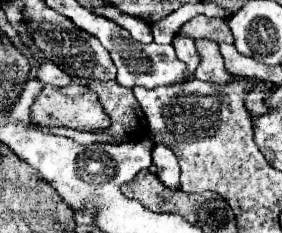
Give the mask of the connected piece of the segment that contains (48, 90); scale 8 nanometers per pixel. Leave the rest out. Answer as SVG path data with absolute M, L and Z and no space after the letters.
M76 82L68 86L44 86L30 108L30 120L42 126L66 126L84 132L94 132L94 128L108 126L108 116L104 116L98 96L94 92L88 92L82 84Z

